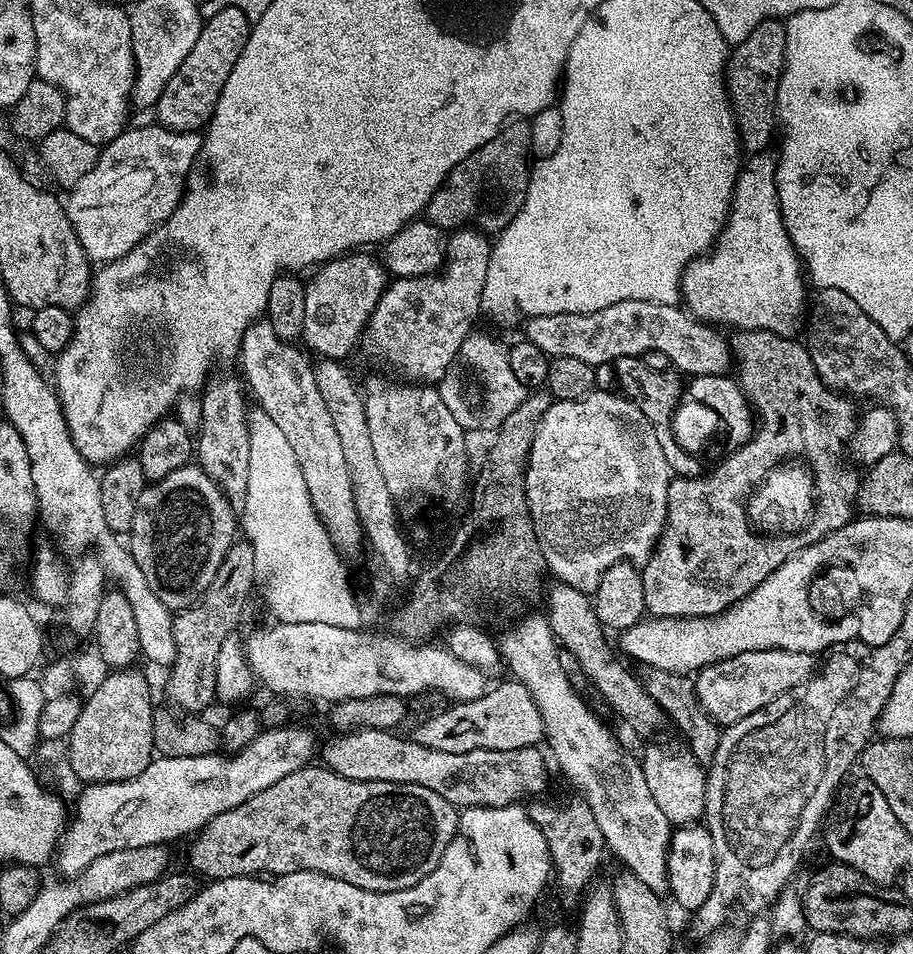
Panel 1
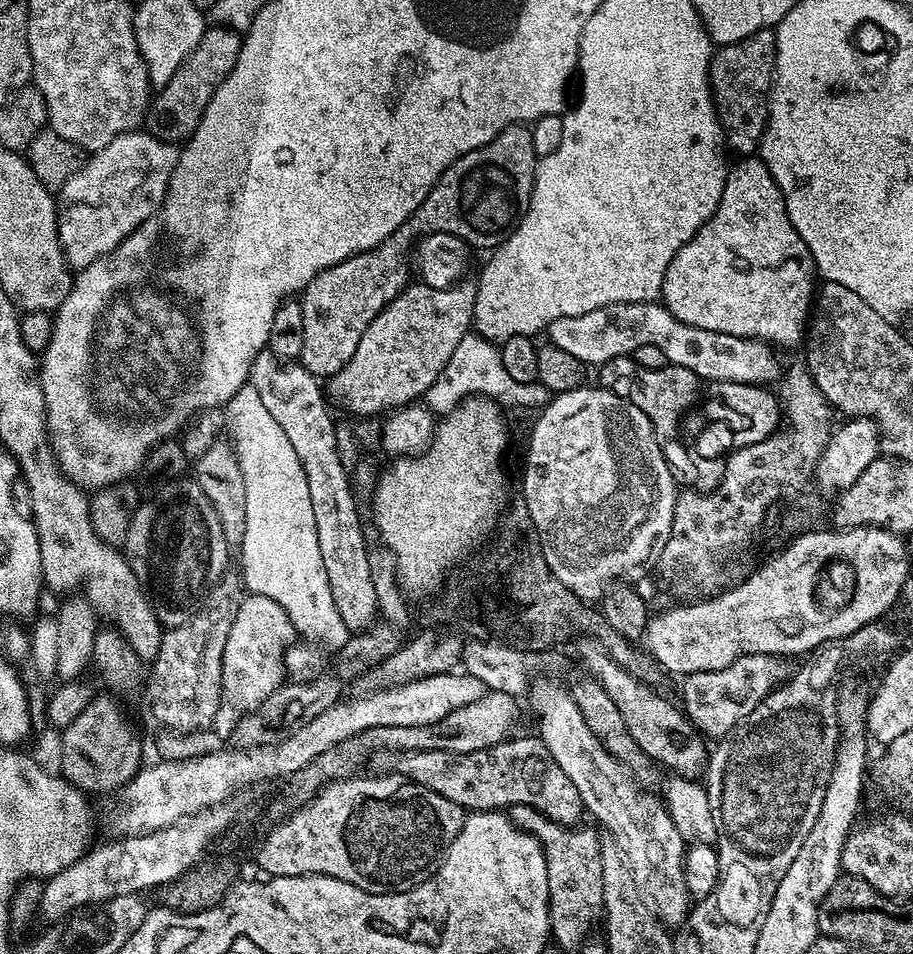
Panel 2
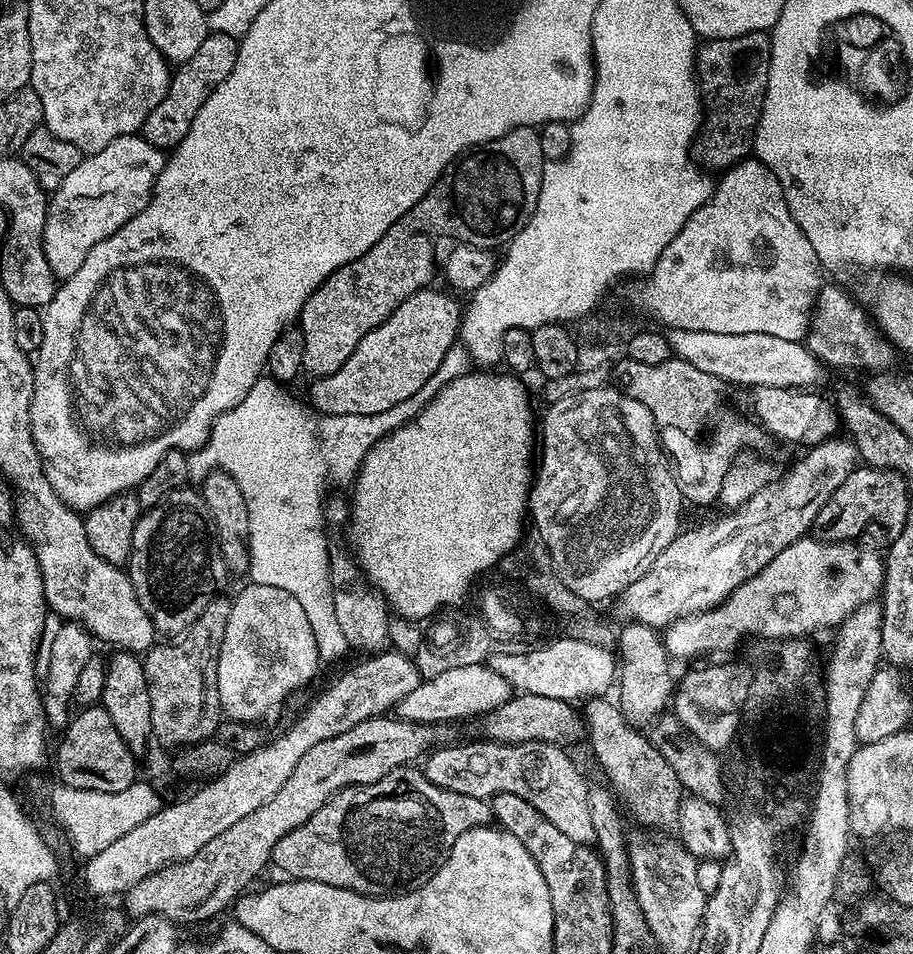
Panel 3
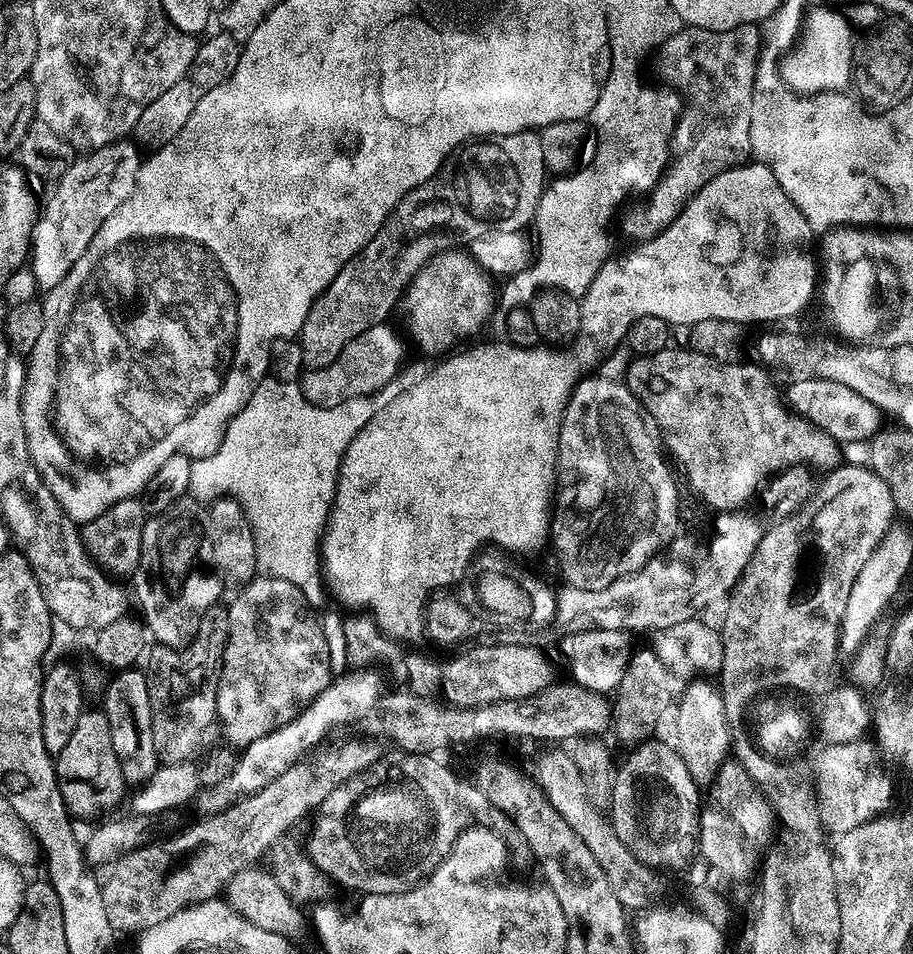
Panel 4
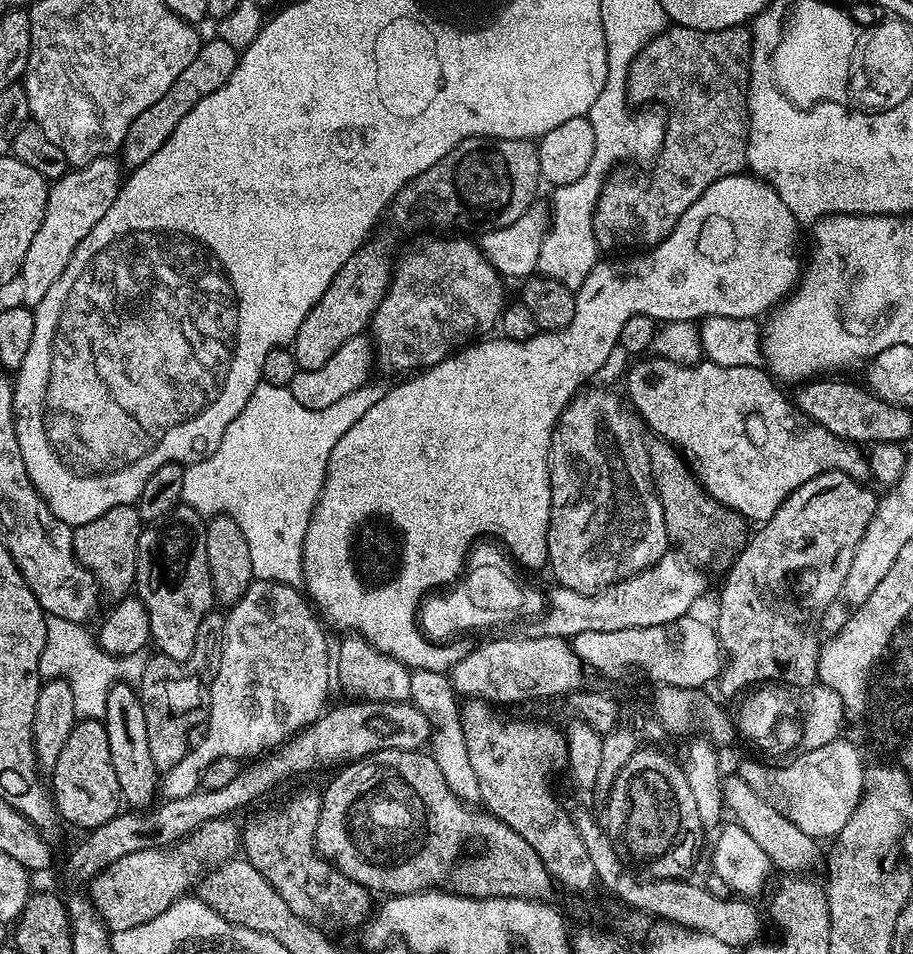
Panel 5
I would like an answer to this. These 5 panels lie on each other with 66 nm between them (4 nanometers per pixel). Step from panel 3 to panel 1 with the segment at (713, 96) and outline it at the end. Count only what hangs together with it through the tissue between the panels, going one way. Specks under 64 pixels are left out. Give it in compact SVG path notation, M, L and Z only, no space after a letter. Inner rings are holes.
M763 20L741 44L731 49L724 69L723 85L728 94L728 103L736 118L743 147L749 153L760 154L772 140L772 131L777 131L776 91L784 73L784 51L786 50L785 21Z

